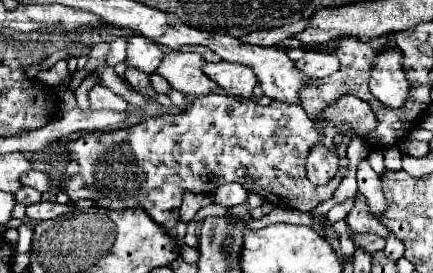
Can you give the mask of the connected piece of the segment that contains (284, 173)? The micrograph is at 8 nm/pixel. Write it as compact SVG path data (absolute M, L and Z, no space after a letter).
M210 93L196 97L188 109L154 117L142 123L136 123L126 129L112 129L112 131L96 131L82 135L66 145L66 151L72 159L80 163L80 173L72 179L62 179L62 187L70 195L72 201L78 199L92 199L98 207L104 209L134 209L142 207L148 215L160 223L166 231L176 227L178 221L178 207L182 201L184 191L192 193L214 193L224 183L240 183L248 193L258 193L266 201L282 209L296 209L296 211L310 211L318 203L332 197L338 183L348 171L346 149L350 145L350 137L340 133L338 135L338 159L340 169L338 177L326 185L312 187L310 179L306 177L306 157L310 149L318 143L318 129L314 121L302 111L298 105L286 105L272 101L270 105L260 105L252 101L240 101L232 95Z

